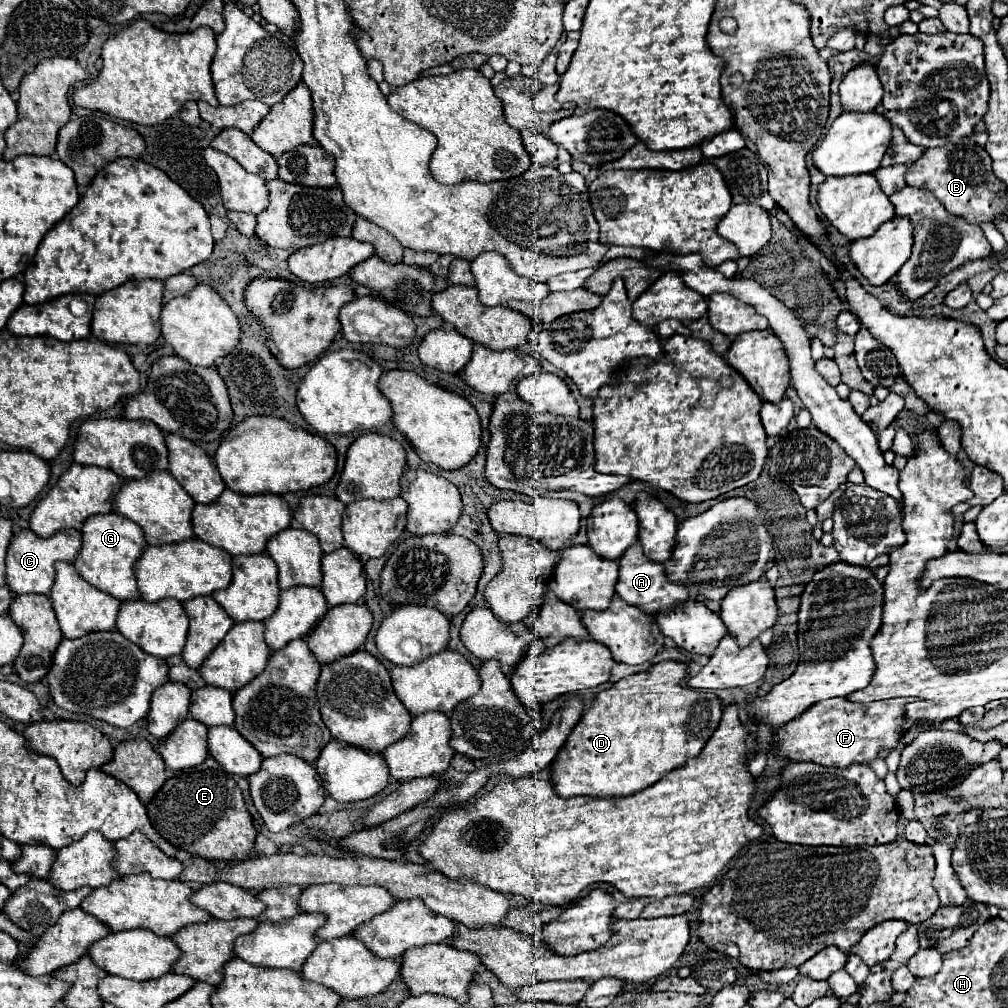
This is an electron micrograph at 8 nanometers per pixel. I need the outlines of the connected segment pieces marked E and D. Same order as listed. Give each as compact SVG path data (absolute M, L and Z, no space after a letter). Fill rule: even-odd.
M206 758L196 768L170 772L170 778L146 808L152 826L164 840L174 844L174 848L206 860L224 862L246 860L254 852L254 838L258 832L242 792L234 778L212 758Z
M664 660L652 664L648 670L626 676L614 682L608 690L598 692L590 710L570 732L566 744L560 748L552 762L552 782L562 798L570 796L630 796L636 794L676 768L682 768L690 758L698 756L706 740L714 734L722 718L722 702L716 696L702 698L698 690L682 686L688 668L676 660Z

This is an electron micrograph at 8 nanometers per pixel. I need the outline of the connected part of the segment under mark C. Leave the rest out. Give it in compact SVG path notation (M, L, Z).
M22 530L12 538L12 544L8 548L6 556L6 580L14 594L48 594L56 576L54 564L58 560L62 562L74 562L82 548L82 534L78 530L62 530L56 532L50 538L40 538L32 530Z

